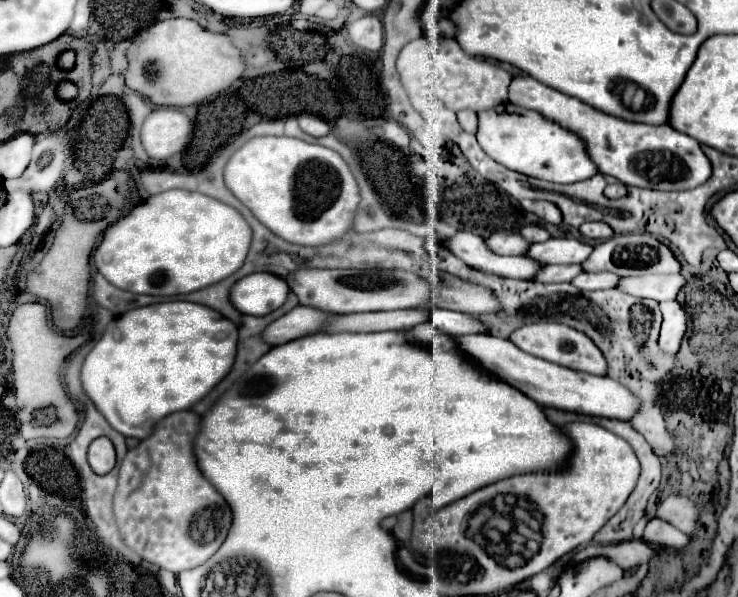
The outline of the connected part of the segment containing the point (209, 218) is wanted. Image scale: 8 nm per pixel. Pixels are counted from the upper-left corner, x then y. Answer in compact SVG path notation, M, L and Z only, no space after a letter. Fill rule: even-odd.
M167 190L149 196L145 202L131 208L105 232L97 248L93 250L93 264L99 274L103 274L113 286L121 290L131 290L133 294L153 294L153 296L175 296L189 294L207 288L227 276L231 276L239 266L243 266L251 244L251 228L245 218L231 206L217 202L199 192L189 190Z

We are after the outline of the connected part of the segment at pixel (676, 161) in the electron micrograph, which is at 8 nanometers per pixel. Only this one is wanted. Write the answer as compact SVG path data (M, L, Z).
M531 76L513 78L509 86L509 102L521 108L537 110L549 120L555 120L559 126L575 132L585 142L585 150L595 162L599 174L613 176L625 186L655 190L691 190L695 186L701 186L711 176L711 162L703 154L701 144L695 138L677 132L669 124L647 126L609 116L573 96L567 96L555 88L537 82Z

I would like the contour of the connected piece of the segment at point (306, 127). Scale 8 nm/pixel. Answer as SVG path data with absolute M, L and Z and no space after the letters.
M301 114L299 116L299 126L301 126L303 132L307 132L309 136L315 136L315 138L331 134L331 126L325 120L321 120L317 116L311 116L311 114Z

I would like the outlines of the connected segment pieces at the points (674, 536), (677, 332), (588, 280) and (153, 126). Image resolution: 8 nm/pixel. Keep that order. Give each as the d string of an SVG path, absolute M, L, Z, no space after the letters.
M659 518L649 520L645 534L643 534L643 540L659 544L659 546L663 546L663 544L673 546L673 548L683 548L689 542L689 538L681 530L677 530L675 526L671 526L669 522L663 522Z
M675 300L659 302L659 308L661 308L661 314L663 314L659 348L665 354L675 354L679 350L679 342L681 342L685 328L687 328L687 314L681 308L681 304L677 304Z
M581 272L579 276L575 276L571 280L571 284L575 288L581 290L601 290L601 288L615 288L619 282L619 276L611 274L611 272L599 272L599 274L585 274Z
M159 106L143 122L141 144L151 158L165 160L183 152L193 134L193 120L177 108Z

